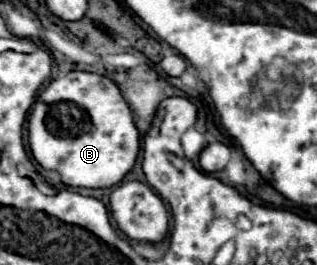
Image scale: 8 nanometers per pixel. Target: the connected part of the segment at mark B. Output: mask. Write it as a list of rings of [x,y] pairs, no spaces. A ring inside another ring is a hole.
[[[86,71],[52,79],[40,93],[28,117],[28,143],[38,165],[56,171],[68,187],[114,187],[134,167],[140,151],[140,135],[120,89]]]

